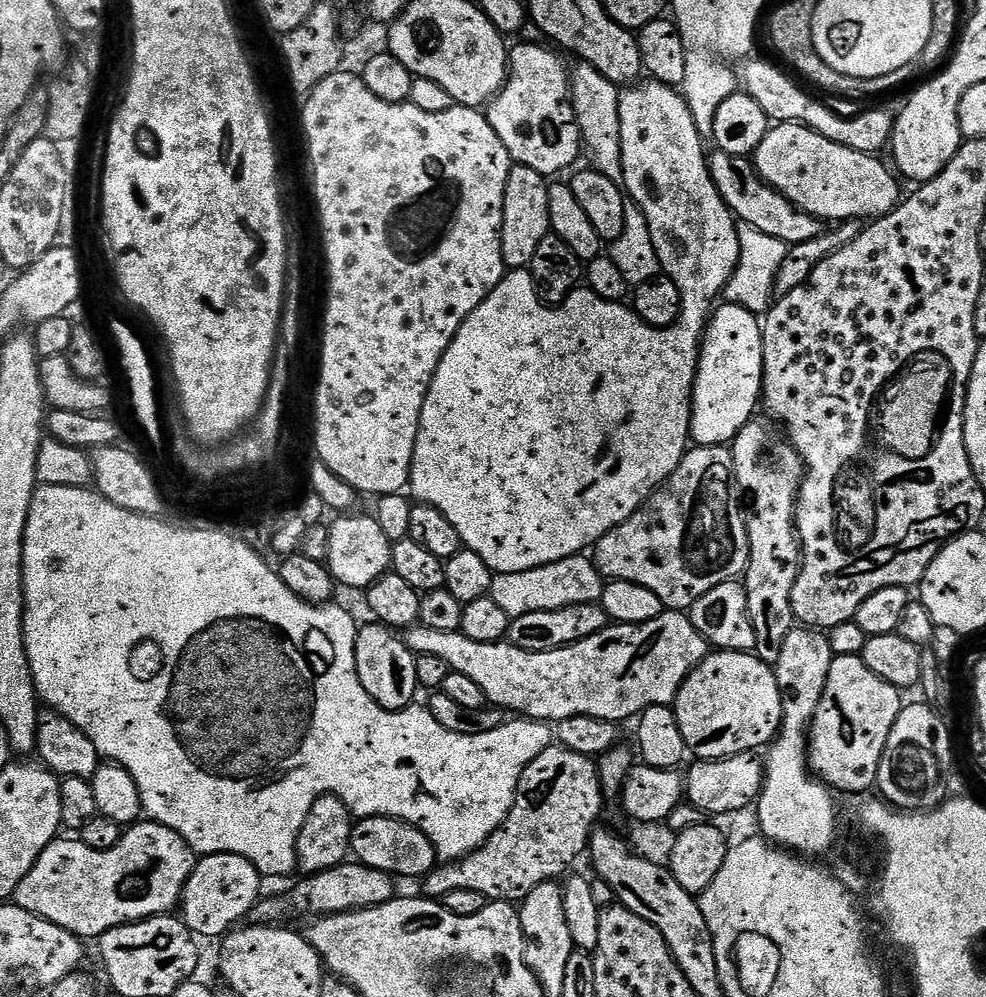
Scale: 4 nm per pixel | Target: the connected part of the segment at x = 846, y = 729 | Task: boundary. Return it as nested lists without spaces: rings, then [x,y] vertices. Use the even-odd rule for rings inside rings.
[[[860,656],[835,657],[810,725],[807,749],[812,775],[837,793],[873,791],[886,738],[902,707],[900,696],[901,689],[882,682]]]

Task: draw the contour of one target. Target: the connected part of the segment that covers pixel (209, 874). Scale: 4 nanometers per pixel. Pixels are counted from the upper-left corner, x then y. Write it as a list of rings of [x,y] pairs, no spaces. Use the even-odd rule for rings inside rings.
[[[229,852],[209,856],[201,855],[192,867],[190,878],[178,905],[184,925],[197,937],[217,936],[223,938],[249,915],[261,899],[262,877],[256,867],[246,858]]]

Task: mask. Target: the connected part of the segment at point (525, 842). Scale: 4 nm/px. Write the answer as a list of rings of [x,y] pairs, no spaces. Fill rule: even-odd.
[[[553,742],[549,748],[542,750],[542,754],[538,754],[538,758],[534,758],[534,762],[530,762],[530,766],[522,774],[516,800],[498,830],[494,830],[487,842],[470,855],[433,868],[423,877],[423,895],[442,898],[454,890],[474,890],[474,894],[482,894],[490,902],[522,902],[528,897],[530,890],[534,890],[539,884],[559,881],[569,871],[567,868],[575,862],[576,856],[588,852],[588,842],[597,827],[596,819],[599,818],[604,803],[606,797],[604,787],[600,784],[597,761],[591,756],[574,754],[574,750],[566,750],[558,742]]]

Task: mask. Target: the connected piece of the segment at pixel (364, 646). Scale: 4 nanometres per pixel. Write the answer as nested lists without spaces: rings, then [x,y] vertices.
[[[371,622],[359,629],[354,642],[354,658],[358,682],[388,712],[402,712],[418,693],[418,674],[416,673],[416,656],[404,644],[403,639],[393,629],[379,623]]]

